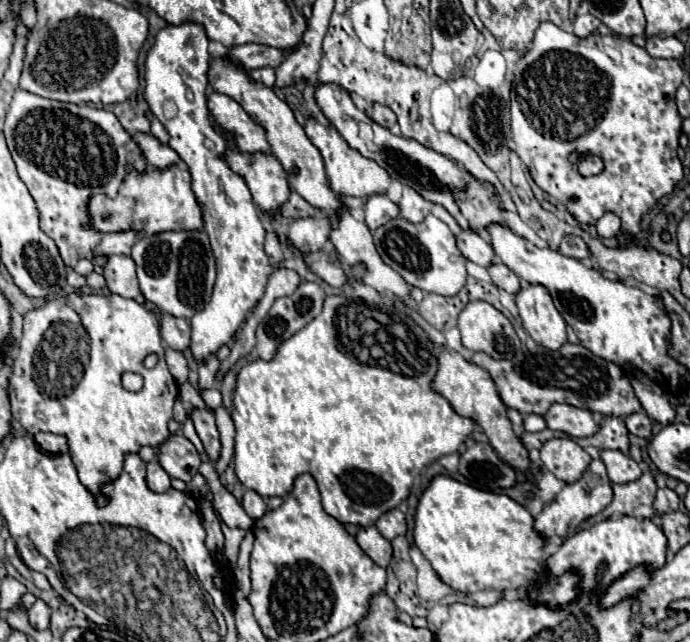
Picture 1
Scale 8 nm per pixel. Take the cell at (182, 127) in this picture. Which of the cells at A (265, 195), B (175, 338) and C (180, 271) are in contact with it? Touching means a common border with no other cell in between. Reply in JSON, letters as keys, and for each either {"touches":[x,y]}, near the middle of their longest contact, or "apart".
{"A":{"touches":[242,179]},"B":{"touches":[191,333]},"C":{"touches":[216,272]}}

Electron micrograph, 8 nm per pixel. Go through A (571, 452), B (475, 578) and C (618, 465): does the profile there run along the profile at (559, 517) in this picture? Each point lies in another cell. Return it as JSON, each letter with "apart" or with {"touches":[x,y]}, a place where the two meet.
{"A":{"touches":[581,475]},"B":{"touches":[536,531]},"C":{"touches":[606,470]}}

